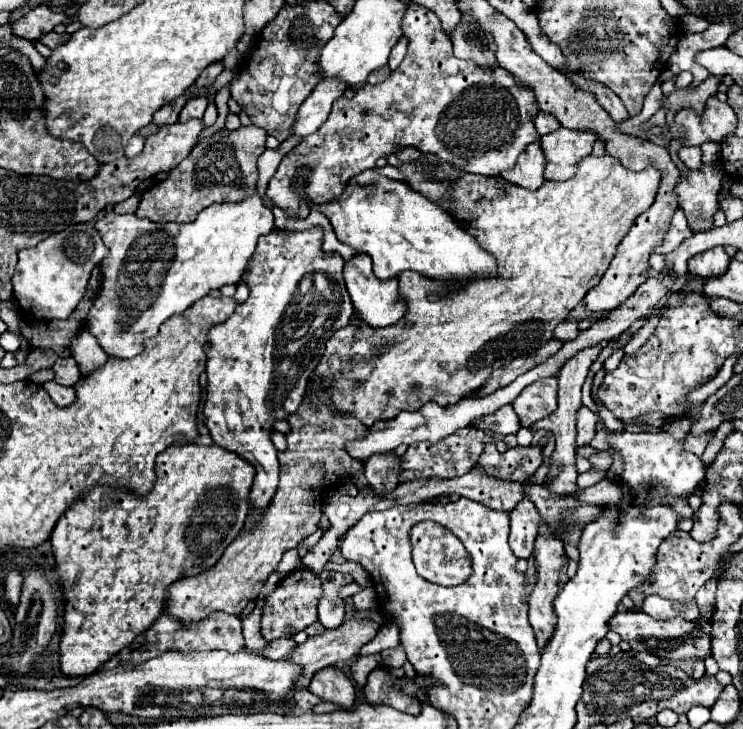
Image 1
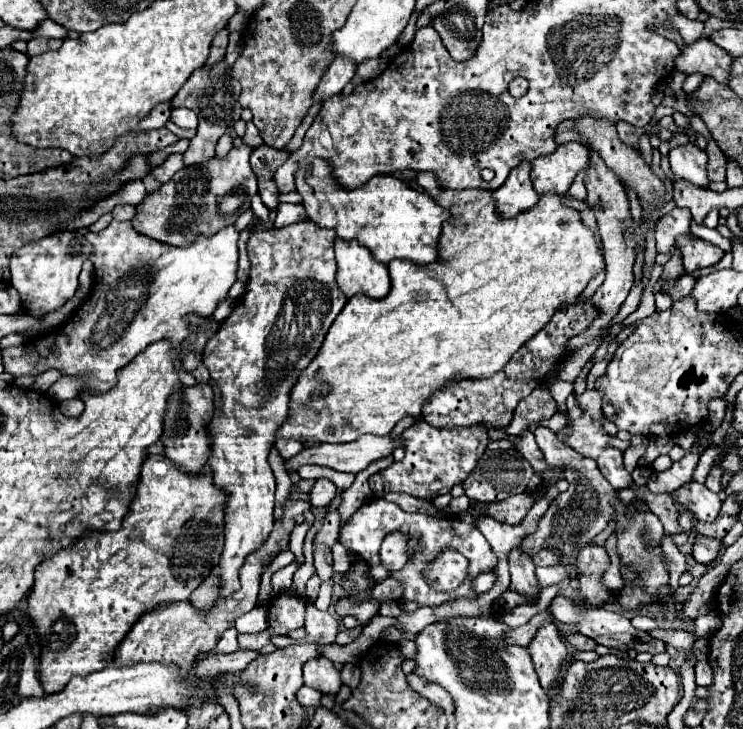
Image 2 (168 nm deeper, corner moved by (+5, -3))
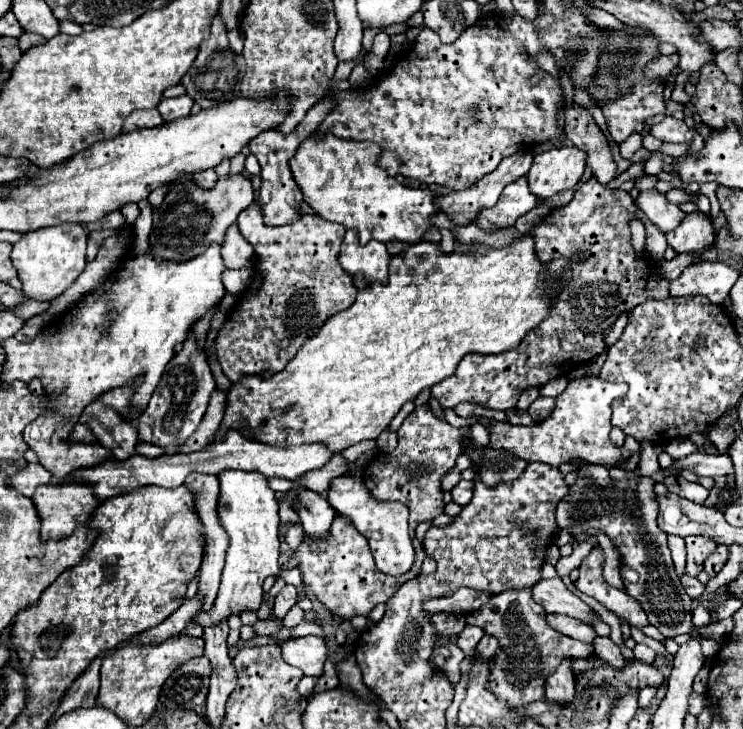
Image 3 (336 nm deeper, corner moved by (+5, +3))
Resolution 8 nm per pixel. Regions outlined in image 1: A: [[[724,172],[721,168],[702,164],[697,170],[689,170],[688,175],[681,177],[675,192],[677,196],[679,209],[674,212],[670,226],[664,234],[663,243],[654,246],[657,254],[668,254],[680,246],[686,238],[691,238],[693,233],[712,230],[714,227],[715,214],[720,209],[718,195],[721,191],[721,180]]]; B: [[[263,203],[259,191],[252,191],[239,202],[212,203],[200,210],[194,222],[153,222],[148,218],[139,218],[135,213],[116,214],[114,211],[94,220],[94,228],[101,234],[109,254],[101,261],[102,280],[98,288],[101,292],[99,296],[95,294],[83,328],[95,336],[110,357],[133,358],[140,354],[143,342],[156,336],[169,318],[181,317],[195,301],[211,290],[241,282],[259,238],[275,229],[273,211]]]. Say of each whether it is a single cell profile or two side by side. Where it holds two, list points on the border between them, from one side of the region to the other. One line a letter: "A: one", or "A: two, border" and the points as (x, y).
A: two, border (679, 209), (683, 212), (687, 225), (693, 232)
B: one

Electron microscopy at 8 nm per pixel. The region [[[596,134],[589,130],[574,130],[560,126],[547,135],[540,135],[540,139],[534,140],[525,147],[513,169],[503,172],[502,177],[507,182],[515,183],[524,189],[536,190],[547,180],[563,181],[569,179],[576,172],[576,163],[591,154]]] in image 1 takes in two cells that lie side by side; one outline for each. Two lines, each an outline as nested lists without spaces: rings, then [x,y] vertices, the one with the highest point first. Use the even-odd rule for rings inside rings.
[[[560,126],[547,135],[540,135],[545,153],[545,180],[563,181],[576,172],[576,163],[591,154],[596,134],[589,130],[574,130]]]
[[[540,139],[534,140],[525,147],[513,169],[503,172],[502,177],[507,182],[515,183],[524,189],[536,190],[546,182],[544,170],[546,168],[545,153]]]

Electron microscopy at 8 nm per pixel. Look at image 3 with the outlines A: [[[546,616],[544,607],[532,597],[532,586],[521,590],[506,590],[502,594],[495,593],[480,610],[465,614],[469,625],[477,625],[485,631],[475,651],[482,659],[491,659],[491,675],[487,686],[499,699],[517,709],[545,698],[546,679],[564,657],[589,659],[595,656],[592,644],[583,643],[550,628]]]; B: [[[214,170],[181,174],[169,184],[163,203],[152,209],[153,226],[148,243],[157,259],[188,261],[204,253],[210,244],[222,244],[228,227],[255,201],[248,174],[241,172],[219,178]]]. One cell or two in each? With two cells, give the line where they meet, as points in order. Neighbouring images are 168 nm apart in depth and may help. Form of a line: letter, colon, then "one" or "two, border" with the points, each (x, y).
A: two, border (485, 634), (492, 634), (498, 641), (495, 653), (491, 658)
B: two, border (192, 174), (193, 179), (203, 187), (212, 186), (219, 178)

